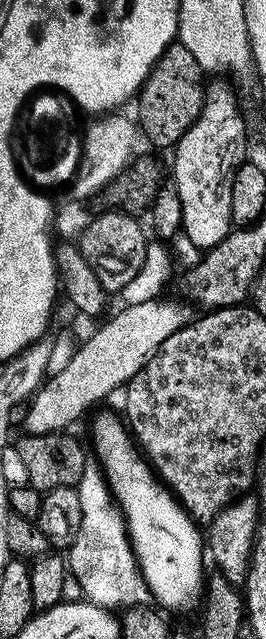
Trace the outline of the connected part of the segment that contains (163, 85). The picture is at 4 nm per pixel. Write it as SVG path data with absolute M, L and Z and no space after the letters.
M179 42L169 44L136 96L136 103L138 102L136 120L146 142L170 148L179 141L186 129L194 123L202 106L203 95L197 88L202 79L204 79L203 72L197 66L197 60L190 50Z

